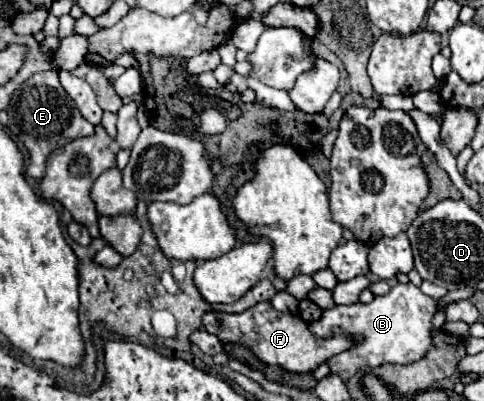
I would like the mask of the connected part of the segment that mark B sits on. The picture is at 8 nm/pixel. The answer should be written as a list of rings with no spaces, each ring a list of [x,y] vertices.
[[[397,284],[385,296],[375,296],[369,304],[351,304],[351,306],[335,306],[323,310],[321,318],[311,322],[309,328],[315,336],[331,336],[331,334],[357,334],[361,340],[347,352],[333,356],[329,360],[331,372],[349,380],[359,368],[375,368],[381,364],[413,364],[427,356],[433,346],[433,316],[437,314],[439,300],[421,292],[415,284]]]

